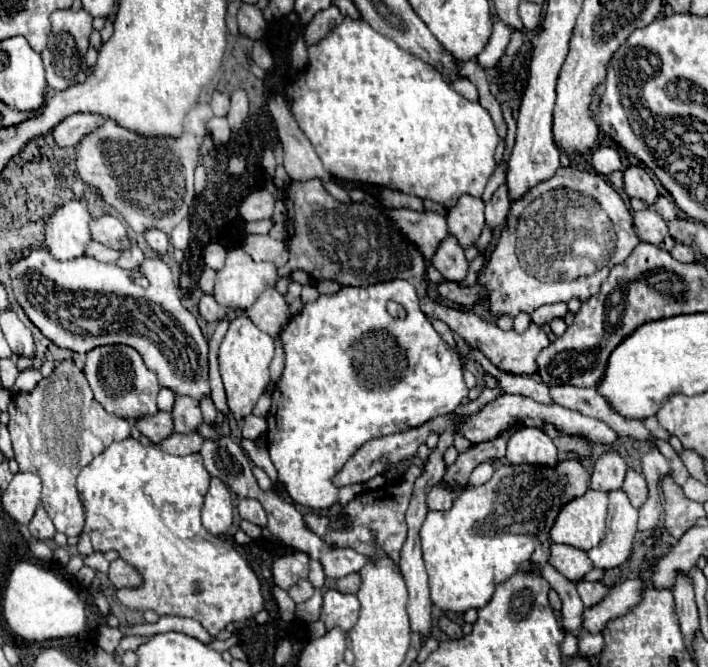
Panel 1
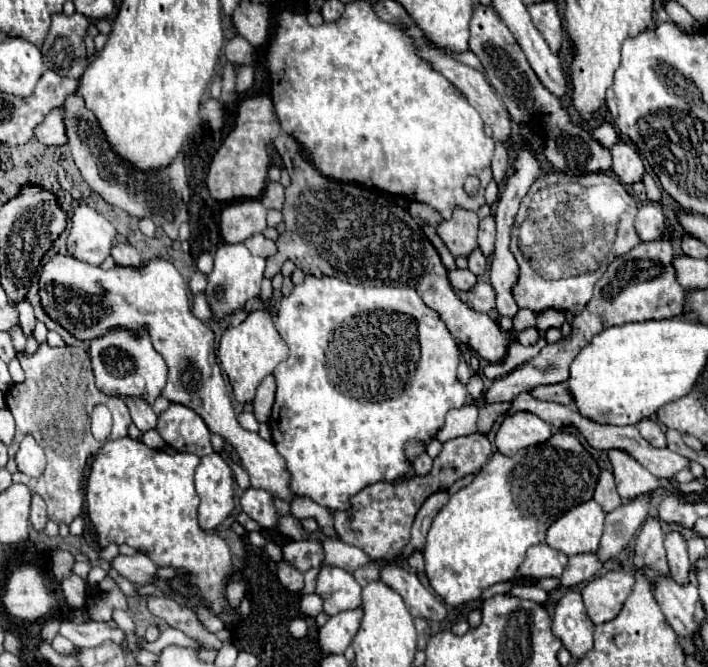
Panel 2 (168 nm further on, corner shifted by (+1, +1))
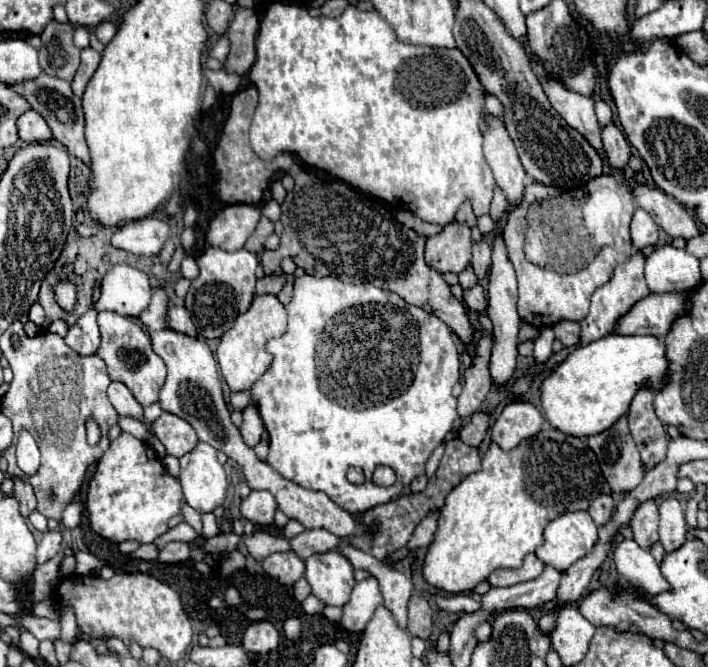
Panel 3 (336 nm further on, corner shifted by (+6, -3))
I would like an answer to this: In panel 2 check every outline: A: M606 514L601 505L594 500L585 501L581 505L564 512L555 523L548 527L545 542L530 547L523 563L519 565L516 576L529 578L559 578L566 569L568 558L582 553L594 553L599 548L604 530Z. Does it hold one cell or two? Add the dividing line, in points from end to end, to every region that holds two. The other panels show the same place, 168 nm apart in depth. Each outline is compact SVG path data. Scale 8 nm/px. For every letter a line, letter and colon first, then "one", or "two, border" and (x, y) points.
A: two, border (544, 542), (562, 552), (567, 558)

